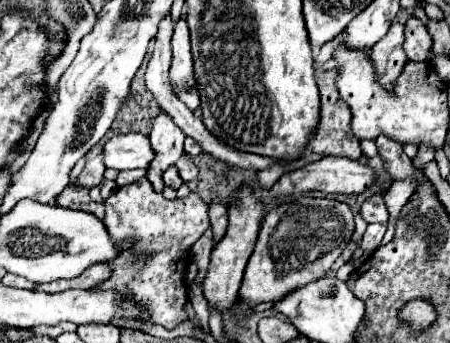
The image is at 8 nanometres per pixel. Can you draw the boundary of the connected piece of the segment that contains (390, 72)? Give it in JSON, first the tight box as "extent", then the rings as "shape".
{"extent":[369,22,407,92],"shape":[[[393,22],[389,32],[369,52],[381,88],[389,92],[393,90],[395,80],[403,70],[403,64],[407,64],[407,56],[403,52],[403,28],[405,28],[403,24]]]}

